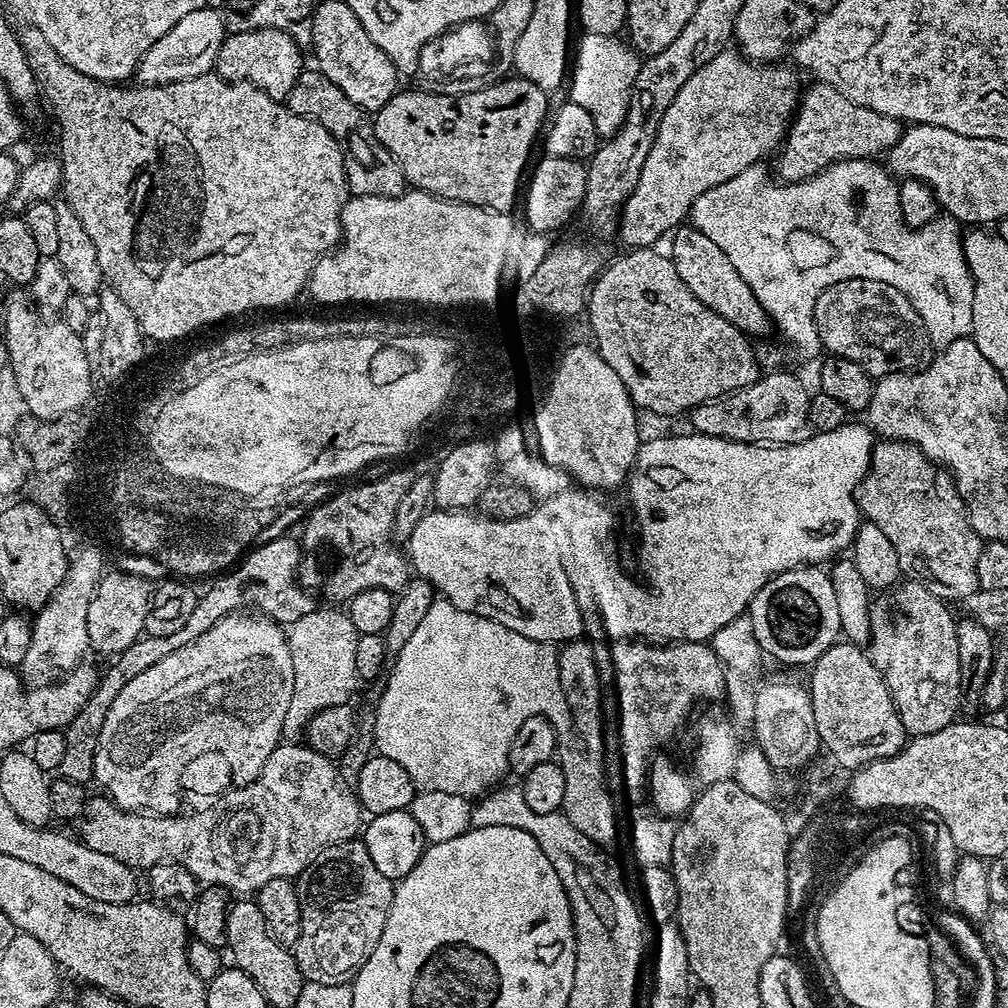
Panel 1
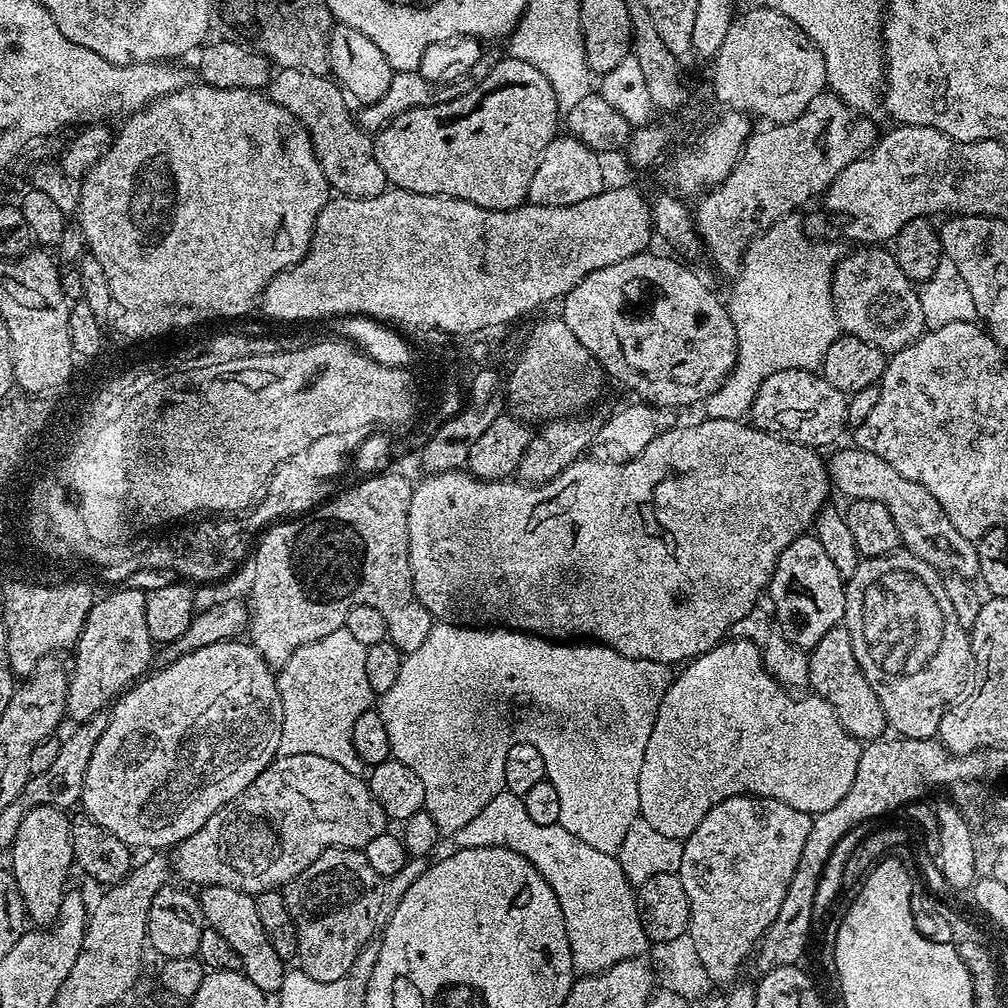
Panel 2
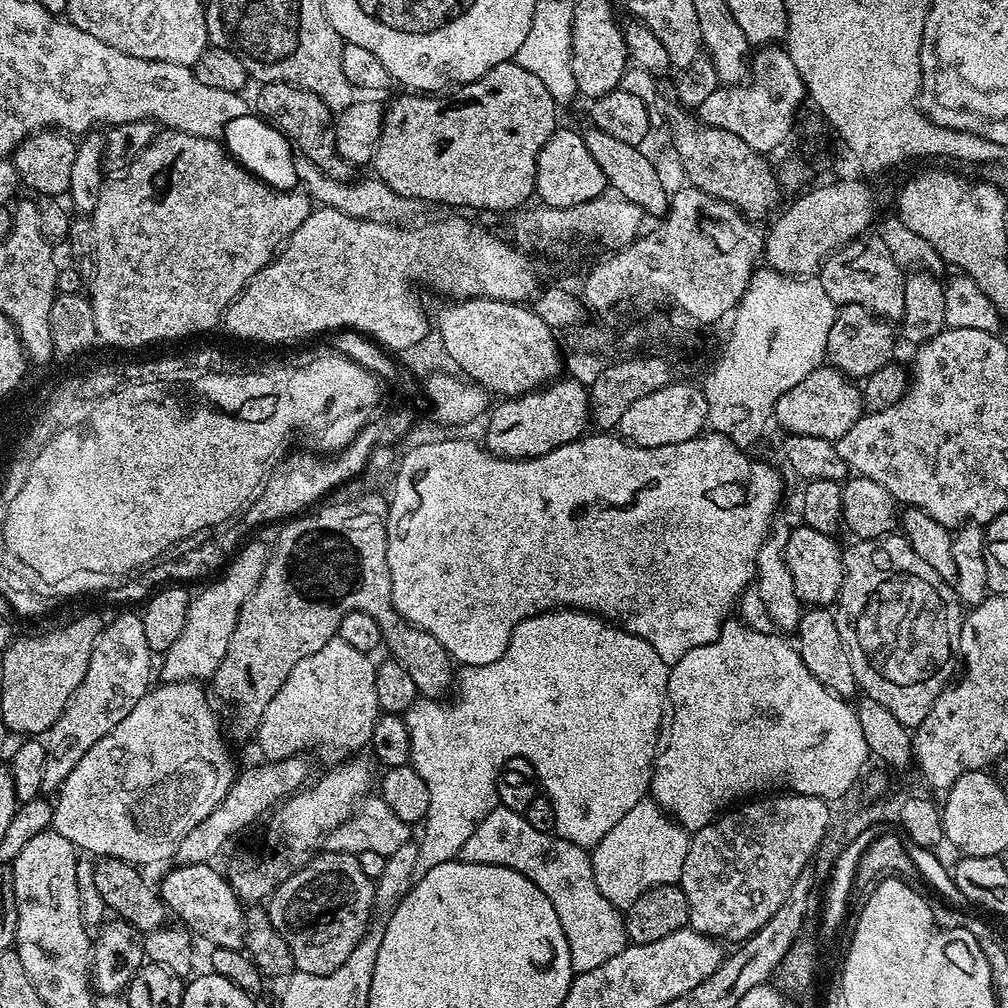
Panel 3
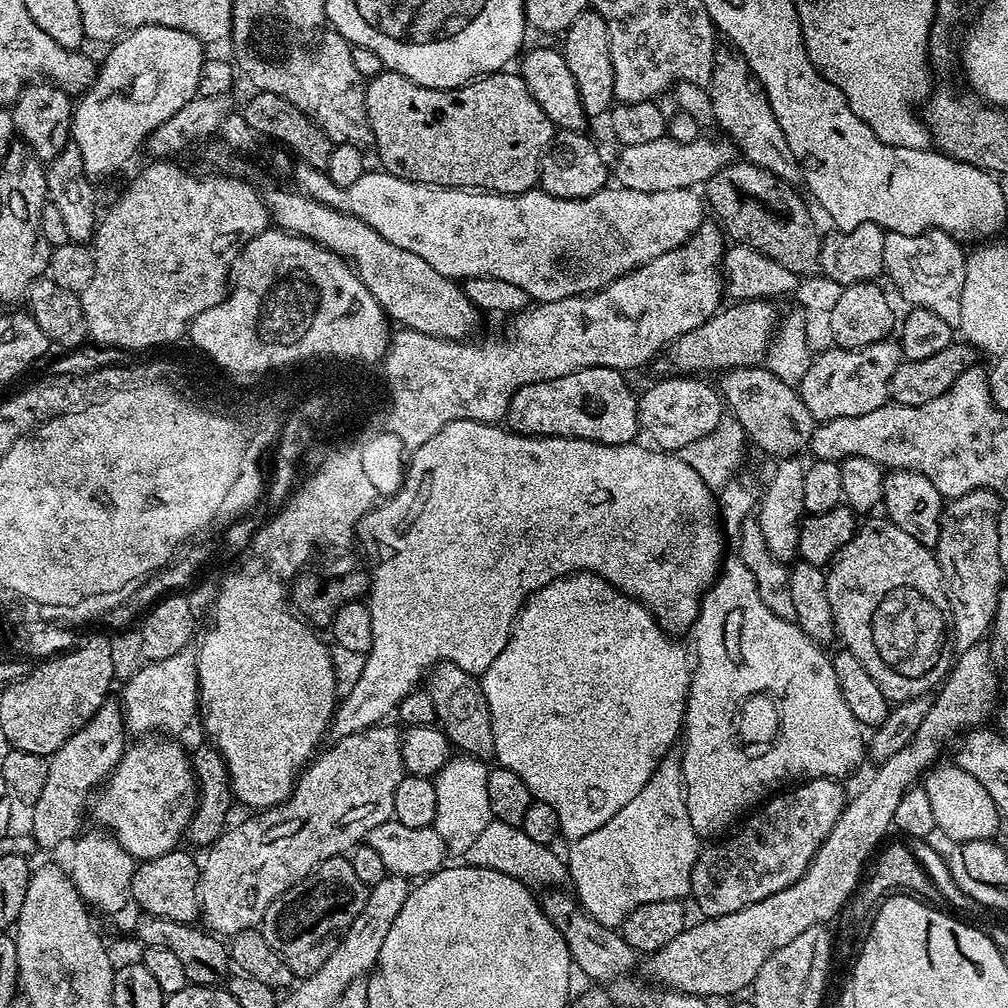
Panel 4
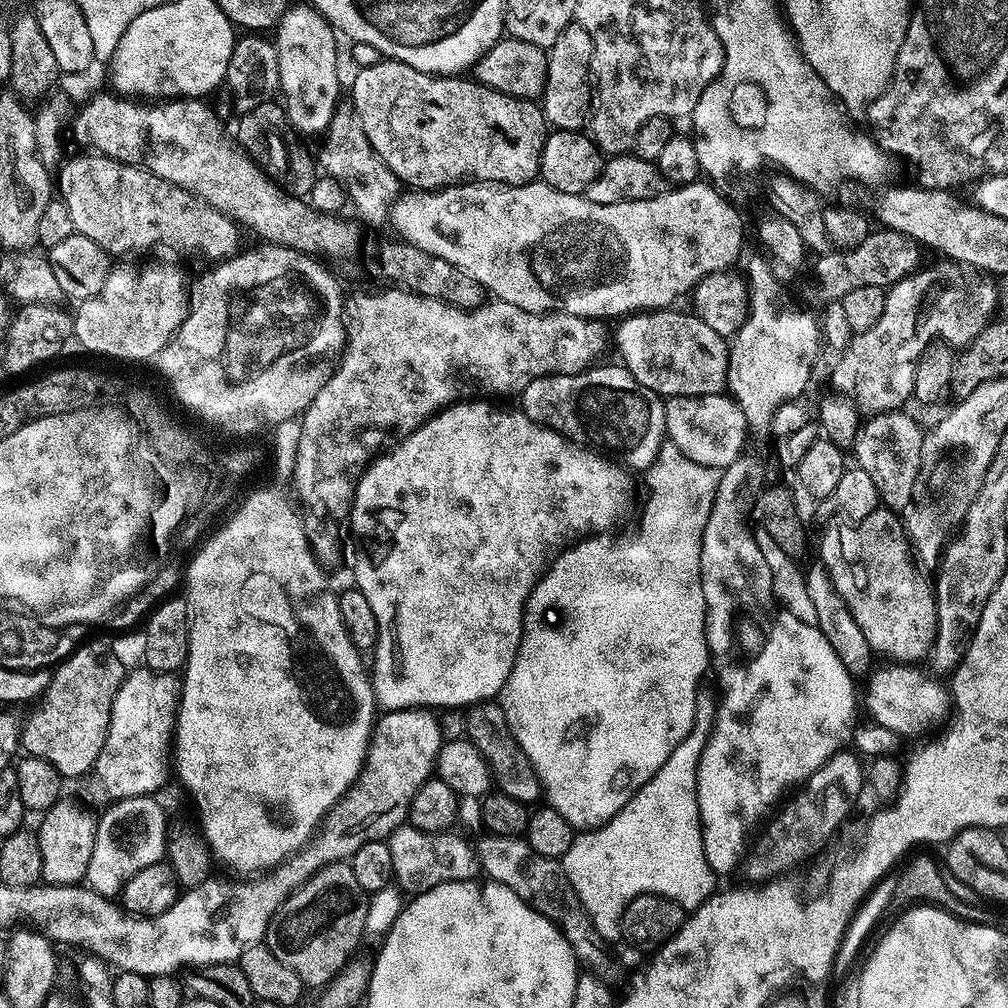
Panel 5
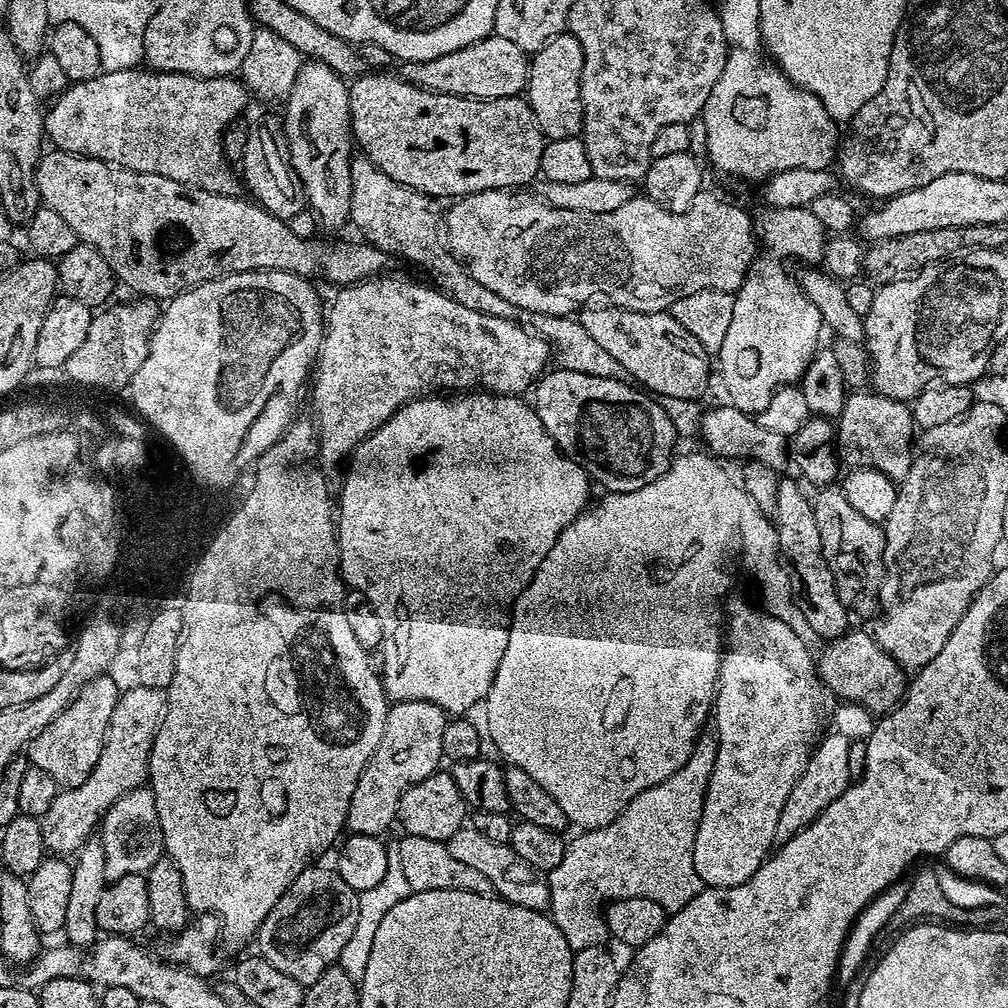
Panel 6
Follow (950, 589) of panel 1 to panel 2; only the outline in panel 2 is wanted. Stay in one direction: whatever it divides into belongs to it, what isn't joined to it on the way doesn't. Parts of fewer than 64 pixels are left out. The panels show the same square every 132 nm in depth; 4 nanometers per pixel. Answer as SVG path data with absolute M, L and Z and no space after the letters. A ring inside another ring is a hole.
M855 446L837 447L831 457L827 457L830 484L845 496L845 501L869 500L880 502L890 510L890 518L894 518L894 526L898 526L900 543L907 551L912 552L922 562L935 568L941 574L960 576L963 580L975 581L980 574L980 563L976 553L976 544L962 538L958 530L946 518L946 510L938 506L938 500L930 490L910 482L910 478L902 478L886 458L878 458L878 454L867 452Z

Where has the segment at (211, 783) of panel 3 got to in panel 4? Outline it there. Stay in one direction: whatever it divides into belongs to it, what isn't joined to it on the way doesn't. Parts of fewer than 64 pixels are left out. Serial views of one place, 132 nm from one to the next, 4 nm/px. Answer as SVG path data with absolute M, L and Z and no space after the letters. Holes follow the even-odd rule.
M140 738L136 745L125 747L124 756L118 762L116 771L108 777L106 786L95 793L90 804L90 812L96 815L101 829L115 836L137 862L153 860L167 852L177 851L179 840L185 839L188 824L196 812L196 774L192 769L189 753L176 738Z

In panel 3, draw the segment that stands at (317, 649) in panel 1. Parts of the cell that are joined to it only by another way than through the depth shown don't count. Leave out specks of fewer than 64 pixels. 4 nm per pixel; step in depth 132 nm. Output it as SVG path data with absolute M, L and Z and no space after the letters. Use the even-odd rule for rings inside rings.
M339 636L326 642L322 649L302 658L290 674L286 682L278 690L278 694L267 703L266 710L260 719L256 731L258 746L264 760L281 761L296 755L306 754L318 748L319 756L327 765L343 763L357 755L371 743L373 726L380 715L377 702L376 664L367 654L349 645Z

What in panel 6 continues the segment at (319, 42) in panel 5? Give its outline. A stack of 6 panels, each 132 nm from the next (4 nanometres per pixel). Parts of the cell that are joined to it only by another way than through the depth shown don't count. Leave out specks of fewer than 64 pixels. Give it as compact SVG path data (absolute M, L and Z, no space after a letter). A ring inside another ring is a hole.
M309 59L301 63L298 78L294 78L294 86L282 105L284 137L288 140L292 168L304 188L307 207L315 212L317 221L328 228L336 228L339 224L347 225L350 220L350 166L354 155L354 137L348 89L345 77L334 74L334 70L330 70L330 66L322 62Z

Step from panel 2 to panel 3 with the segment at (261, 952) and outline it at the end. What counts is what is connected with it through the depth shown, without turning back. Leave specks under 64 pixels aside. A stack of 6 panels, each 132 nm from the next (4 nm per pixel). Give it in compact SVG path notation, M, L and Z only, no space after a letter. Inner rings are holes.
M176 864L164 876L164 881L158 884L158 891L167 911L177 916L179 923L187 928L189 932L209 940L209 945L218 948L243 949L244 946L244 914L245 905L242 903L232 884L228 881L223 871L219 872L212 864Z

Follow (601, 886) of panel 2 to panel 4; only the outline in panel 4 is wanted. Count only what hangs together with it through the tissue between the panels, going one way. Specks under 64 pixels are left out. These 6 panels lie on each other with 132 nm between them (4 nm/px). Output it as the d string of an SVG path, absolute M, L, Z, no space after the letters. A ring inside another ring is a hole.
M493 818L473 835L470 850L464 852L463 859L471 867L498 870L502 874L510 874L518 878L523 884L529 886L537 886L536 884L560 886L556 884L565 883L568 880L568 869L565 861L561 857L559 860L552 851L549 845L532 841L523 827Z

